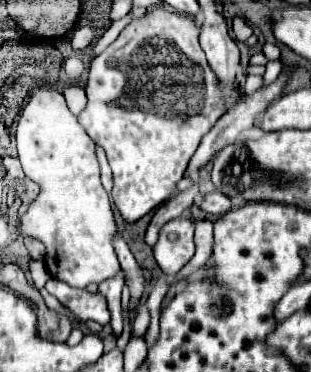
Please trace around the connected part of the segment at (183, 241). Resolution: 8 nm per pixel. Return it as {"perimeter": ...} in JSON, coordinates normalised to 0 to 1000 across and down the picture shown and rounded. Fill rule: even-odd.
{"perimeter":[[[605,583],[553,589],[521,610],[508,653],[495,659],[495,691],[514,723],[559,745],[624,691],[624,594]]]}

